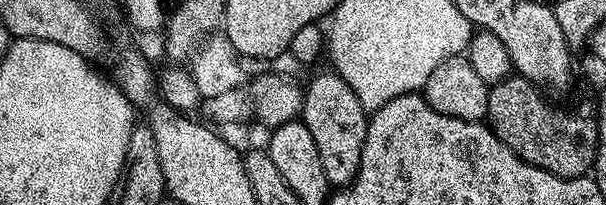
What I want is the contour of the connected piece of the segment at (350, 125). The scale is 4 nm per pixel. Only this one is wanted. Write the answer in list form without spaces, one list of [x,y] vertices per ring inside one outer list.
[[[332,70],[321,72],[309,85],[304,85],[301,102],[300,119],[305,121],[307,130],[311,130],[311,138],[315,138],[315,147],[319,150],[319,162],[323,162],[323,174],[327,174],[330,185],[348,186],[357,177],[363,158],[363,142],[369,125],[367,113],[359,98],[355,98],[355,90],[343,82],[343,78]]]

